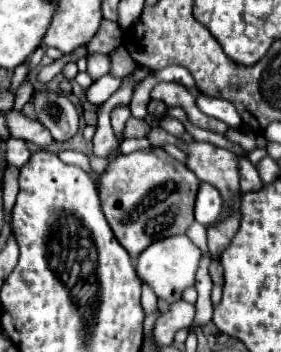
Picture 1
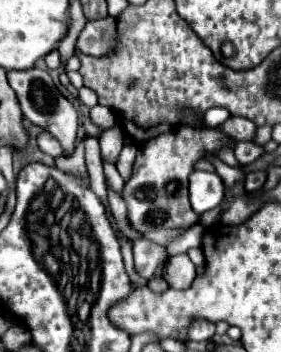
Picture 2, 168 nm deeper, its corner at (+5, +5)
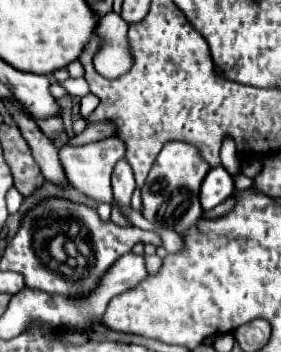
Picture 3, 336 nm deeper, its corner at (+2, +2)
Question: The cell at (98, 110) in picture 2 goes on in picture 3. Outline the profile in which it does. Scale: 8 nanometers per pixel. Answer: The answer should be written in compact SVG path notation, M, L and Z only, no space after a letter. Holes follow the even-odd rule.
M105 120L105 122L93 122L89 124L81 136L75 136L69 140L69 144L85 144L85 142L95 142L95 140L101 140L101 138L107 138L115 134L115 124L111 120Z

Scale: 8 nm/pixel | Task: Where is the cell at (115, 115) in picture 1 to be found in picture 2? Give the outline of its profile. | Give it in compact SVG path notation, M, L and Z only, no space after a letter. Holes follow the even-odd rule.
M120 125L104 131L100 135L100 149L102 149L102 159L116 165L116 159L122 151L122 145L124 145L124 131Z

